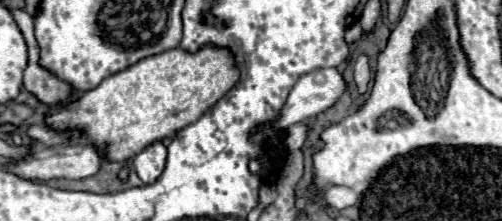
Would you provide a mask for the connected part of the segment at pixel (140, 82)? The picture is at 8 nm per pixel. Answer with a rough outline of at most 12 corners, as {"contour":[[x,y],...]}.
{"contour":[[227,48],[147,56],[47,118],[105,160],[173,138],[237,80]]}

